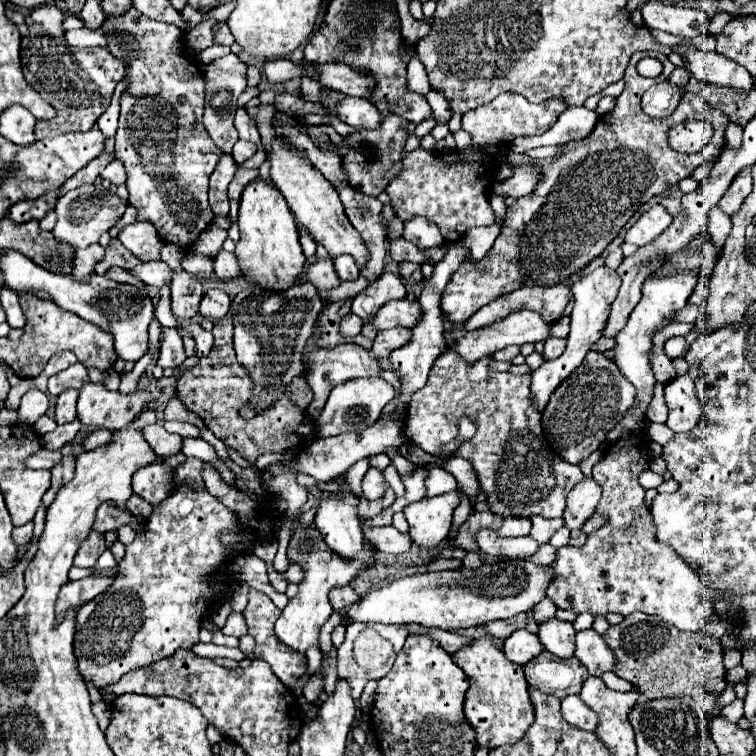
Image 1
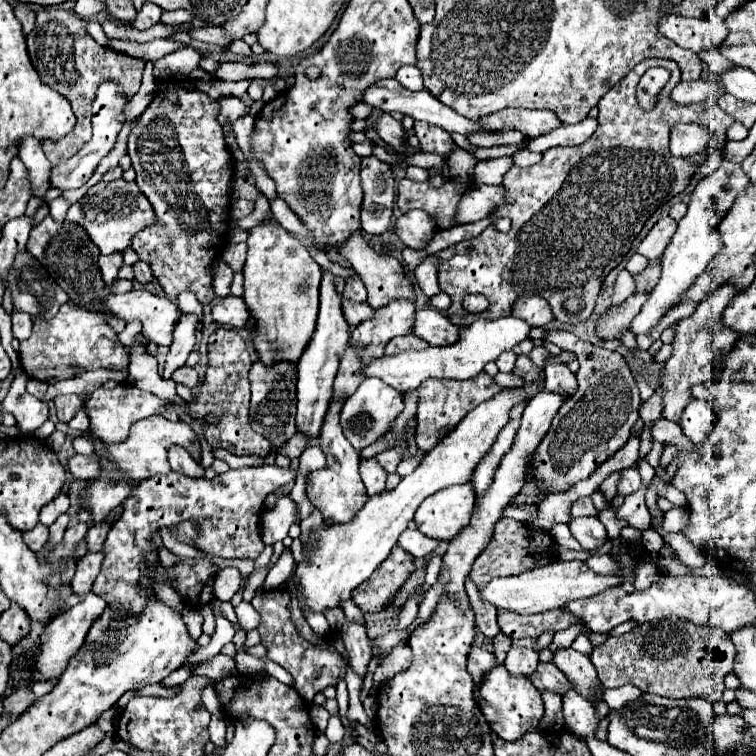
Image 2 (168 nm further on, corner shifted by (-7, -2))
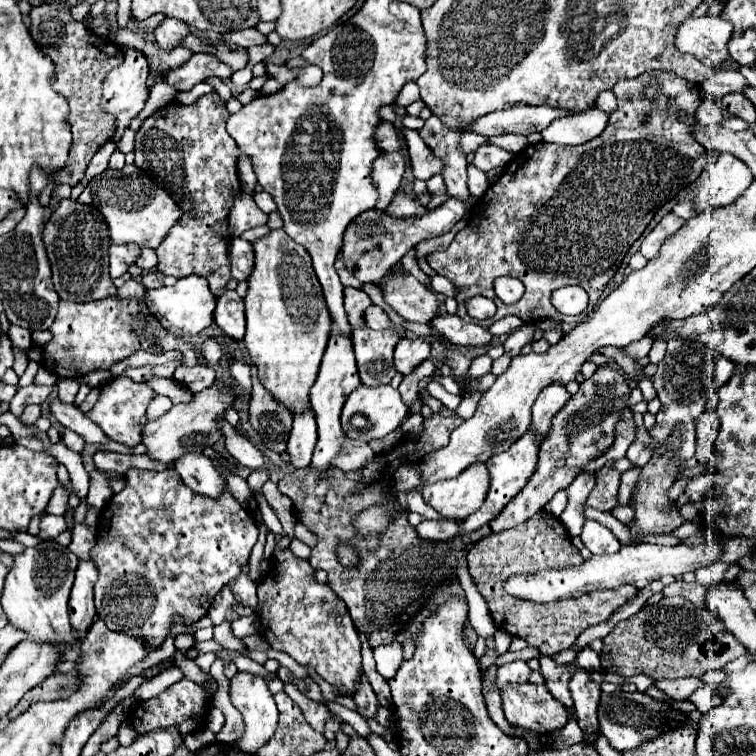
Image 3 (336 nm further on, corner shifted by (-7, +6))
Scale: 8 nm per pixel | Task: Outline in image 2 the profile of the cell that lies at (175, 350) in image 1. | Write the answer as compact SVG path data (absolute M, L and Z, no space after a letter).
M189 365L179 367L179 369L171 375L171 379L173 379L175 383L183 383L183 385L187 385L187 387L195 387L195 385L199 385L197 371L195 371L193 367L189 367Z

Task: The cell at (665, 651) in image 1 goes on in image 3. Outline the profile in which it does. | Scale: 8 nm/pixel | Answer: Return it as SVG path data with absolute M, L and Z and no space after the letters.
M663 597L657 605L645 605L637 615L621 621L603 639L603 671L621 677L647 675L651 679L701 677L711 669L723 669L725 663L745 655L743 643L723 631L723 623L709 609L699 609L683 597Z

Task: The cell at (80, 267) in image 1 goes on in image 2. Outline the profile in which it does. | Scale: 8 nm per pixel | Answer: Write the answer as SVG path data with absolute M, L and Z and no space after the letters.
M115 253L115 255L101 255L99 257L99 269L103 275L105 283L111 283L113 279L117 279L117 271L123 265L123 255Z

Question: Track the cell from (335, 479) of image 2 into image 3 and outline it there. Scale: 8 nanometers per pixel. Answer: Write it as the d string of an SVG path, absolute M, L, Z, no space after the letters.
M331 331L317 381L311 387L311 405L313 405L313 411L315 411L315 421L317 421L317 431L319 431L319 441L317 441L317 447L315 447L311 467L315 467L317 471L329 469L331 459L341 451L341 445L343 445L343 439L345 439L345 433L343 433L341 421L339 421L341 409L343 409L343 403L349 397L349 393L353 389L357 389L359 385L361 385L361 379L357 375L351 335L339 335L339 331Z

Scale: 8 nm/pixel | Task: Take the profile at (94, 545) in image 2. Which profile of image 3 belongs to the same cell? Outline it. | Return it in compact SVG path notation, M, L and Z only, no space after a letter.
M77 523L73 529L73 541L69 545L69 551L73 551L79 561L87 561L95 541L97 541L97 531L85 527L83 523Z

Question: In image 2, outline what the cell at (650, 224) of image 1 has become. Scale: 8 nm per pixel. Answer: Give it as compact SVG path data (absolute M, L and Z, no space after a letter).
M671 217L659 219L653 225L653 229L647 233L647 237L641 241L641 245L639 245L637 251L641 255L645 255L649 261L661 257L663 251L665 251L665 247L669 245L673 233L675 233L675 227L677 227L677 221L675 219L671 219Z

